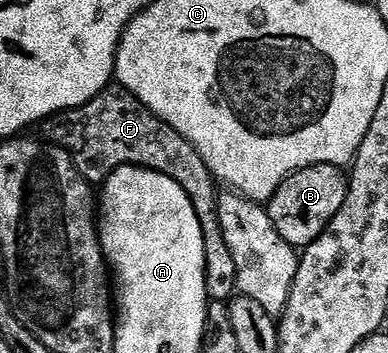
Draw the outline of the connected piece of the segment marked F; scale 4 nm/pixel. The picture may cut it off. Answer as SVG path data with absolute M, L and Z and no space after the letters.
M109 85L97 93L93 101L52 115L46 120L46 127L46 138L69 153L73 165L92 185L102 185L118 167L144 167L177 181L177 185L185 189L197 213L197 221L201 221L201 233L207 246L205 289L208 300L227 303L236 294L237 265L233 262L233 253L229 253L229 245L225 245L225 233L221 229L220 188L201 153L197 153L173 125L161 121L143 102L133 97L133 93L121 86Z

